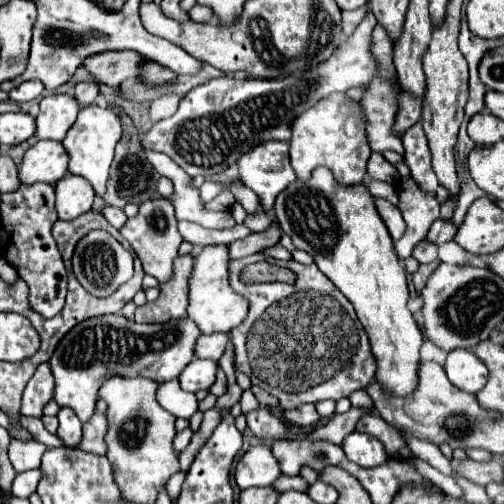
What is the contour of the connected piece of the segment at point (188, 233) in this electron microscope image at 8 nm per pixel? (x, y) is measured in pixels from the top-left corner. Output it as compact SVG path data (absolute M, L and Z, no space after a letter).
M179 221L179 233L183 235L185 241L205 247L205 245L217 245L217 243L229 245L237 239L243 239L249 233L249 229L243 225L235 225L233 229L227 229L227 231L209 231L197 223Z

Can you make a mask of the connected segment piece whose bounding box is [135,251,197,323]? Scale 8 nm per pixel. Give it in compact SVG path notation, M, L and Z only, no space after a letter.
M197 251L177 257L175 261L175 275L173 281L167 281L161 287L161 295L153 303L145 303L143 307L137 307L135 321L137 323L165 323L169 319L185 317L187 315L187 303L189 303L189 277L193 271Z

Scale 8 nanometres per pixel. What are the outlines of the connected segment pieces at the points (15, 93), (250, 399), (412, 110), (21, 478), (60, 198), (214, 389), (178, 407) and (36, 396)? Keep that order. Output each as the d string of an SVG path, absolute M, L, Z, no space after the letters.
M31 79L31 81L25 81L25 83L21 83L19 87L15 87L11 93L9 93L9 97L11 97L11 101L15 101L15 103L25 103L25 101L33 101L33 99L37 99L41 93L43 93L43 85L41 85L41 81L37 81L37 79Z
M243 391L239 405L241 405L243 413L249 413L249 411L253 411L253 409L259 407L259 403L257 403L257 399L255 399L255 395L251 391Z
M399 89L399 113L395 119L395 133L403 135L411 125L415 125L421 117L421 99L417 101L413 95Z
M41 469L17 473L17 477L13 481L13 497L23 497L23 499L31 497L37 489L39 479L41 479Z
M67 173L63 179L57 181L55 193L57 193L55 205L59 219L75 219L77 215L91 211L95 199L95 191L91 183L85 177L71 173Z
M219 369L219 371L217 371L217 379L215 379L215 383L211 385L209 393L213 393L215 397L221 397L225 391L227 391L227 379L225 379L223 369Z
M179 379L161 383L157 389L157 401L175 417L189 419L197 411L195 395L183 391L179 385Z
M41 363L37 373L29 379L23 399L21 399L21 415L41 417L41 409L45 401L53 399L53 375L49 363Z

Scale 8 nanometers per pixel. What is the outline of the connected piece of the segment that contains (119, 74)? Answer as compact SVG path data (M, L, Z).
M129 49L125 51L105 51L97 53L93 57L85 59L85 67L91 71L91 75L109 87L119 87L127 79L139 77L139 67L149 61L141 53L133 53Z

